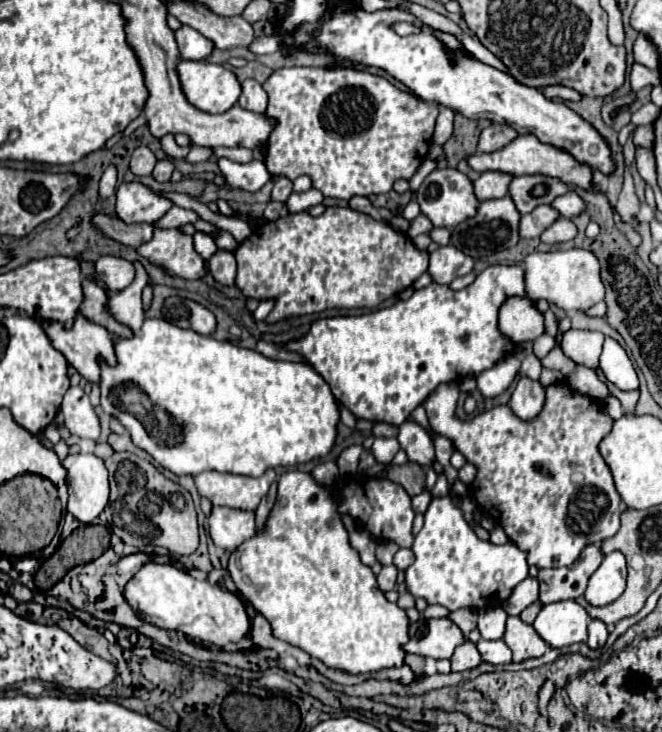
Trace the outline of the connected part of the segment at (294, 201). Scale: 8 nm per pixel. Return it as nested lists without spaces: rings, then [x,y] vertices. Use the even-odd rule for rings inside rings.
[[[309,189],[305,193],[291,193],[291,197],[287,199],[287,209],[289,213],[305,213],[311,207],[319,205],[323,201],[323,193],[317,189]]]

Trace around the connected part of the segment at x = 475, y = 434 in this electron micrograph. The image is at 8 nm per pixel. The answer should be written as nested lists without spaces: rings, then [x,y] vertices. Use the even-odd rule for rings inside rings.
[[[555,383],[547,387],[547,401],[541,415],[529,423],[515,417],[507,405],[479,413],[473,421],[459,421],[455,419],[455,403],[445,399],[439,403],[439,387],[425,399],[423,407],[431,431],[449,437],[455,449],[477,467],[469,495],[479,503],[485,515],[499,521],[513,543],[529,553],[529,565],[537,569],[569,567],[587,545],[613,537],[619,531],[621,497],[615,491],[609,467],[597,451],[597,443],[611,431],[613,419],[609,419],[593,399],[573,393],[565,383]]]

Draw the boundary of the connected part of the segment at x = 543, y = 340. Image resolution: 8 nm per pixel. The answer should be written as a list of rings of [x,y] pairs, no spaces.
[[[543,334],[533,341],[533,353],[537,357],[545,356],[554,347],[554,338]]]

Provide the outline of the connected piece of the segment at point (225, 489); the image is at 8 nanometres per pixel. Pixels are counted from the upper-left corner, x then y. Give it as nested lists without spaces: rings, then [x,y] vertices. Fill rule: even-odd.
[[[267,469],[261,477],[243,477],[231,473],[205,471],[195,477],[195,485],[201,497],[207,497],[213,505],[255,511],[259,501],[267,495],[269,485],[277,479],[273,469]]]

